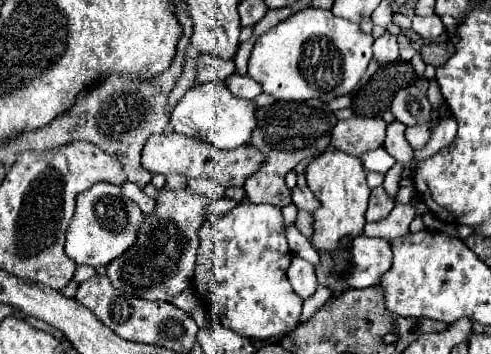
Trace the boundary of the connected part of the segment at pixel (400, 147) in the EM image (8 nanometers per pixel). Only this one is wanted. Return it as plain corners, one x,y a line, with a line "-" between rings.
394,122
388,126
386,130
386,140
384,140
384,148
388,150
388,154
392,154
400,164
406,164
412,160
412,148
404,138
404,124

